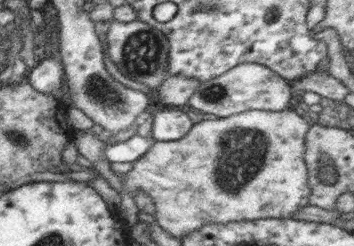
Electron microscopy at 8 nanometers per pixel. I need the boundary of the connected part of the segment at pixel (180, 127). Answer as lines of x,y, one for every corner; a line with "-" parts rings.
168,107
154,114
151,135
155,141
174,141
184,137
193,126
192,120
179,107

